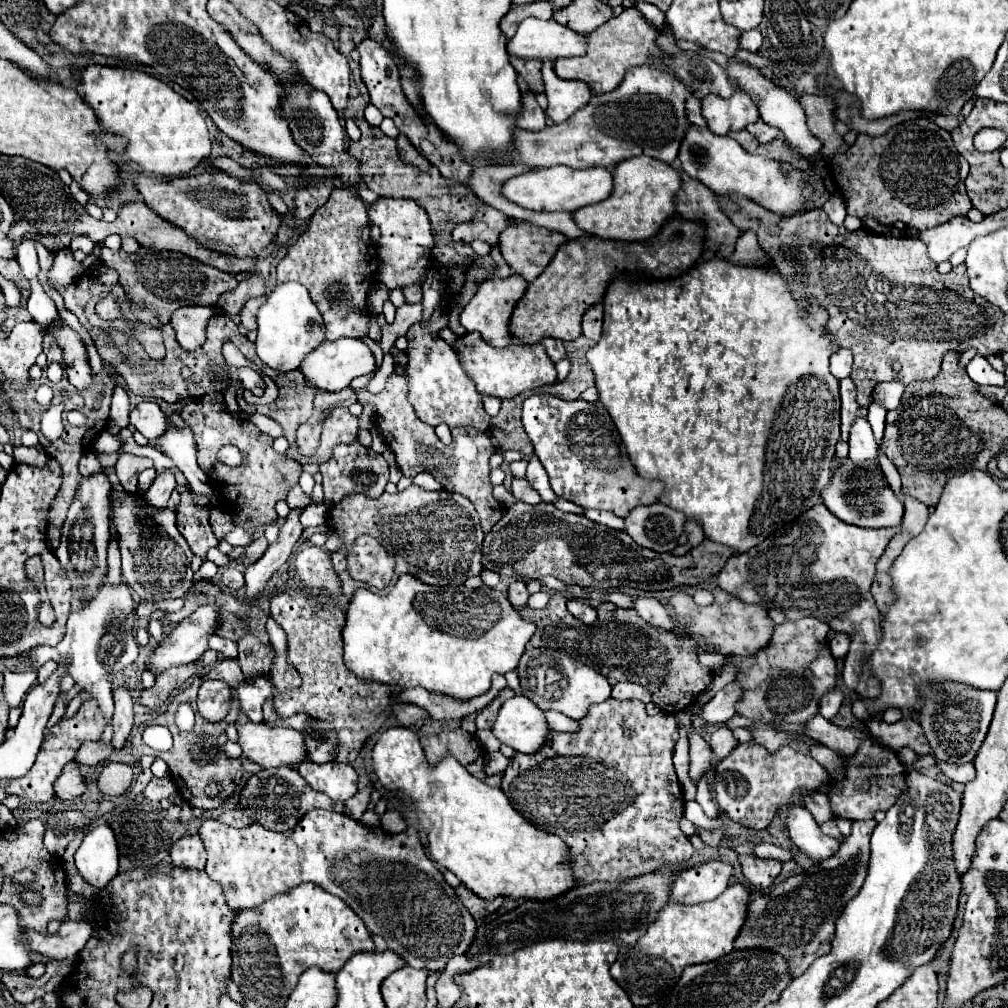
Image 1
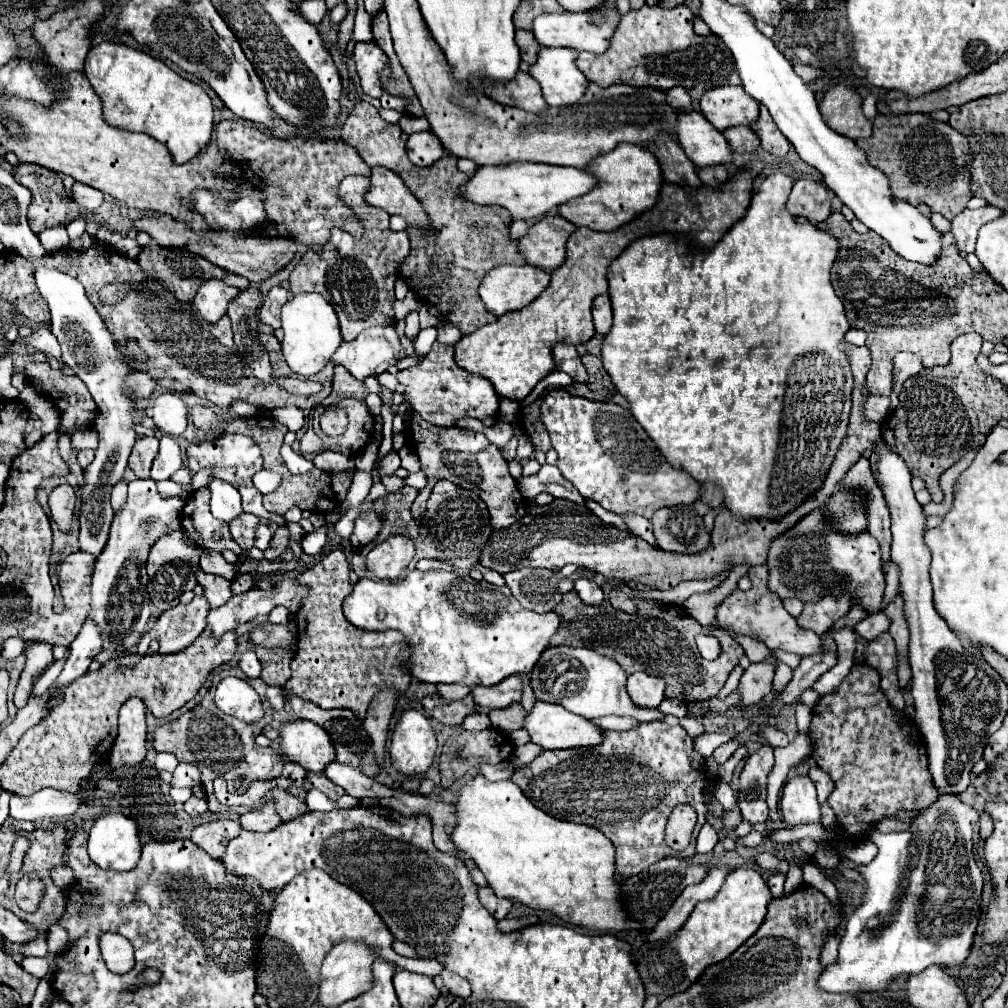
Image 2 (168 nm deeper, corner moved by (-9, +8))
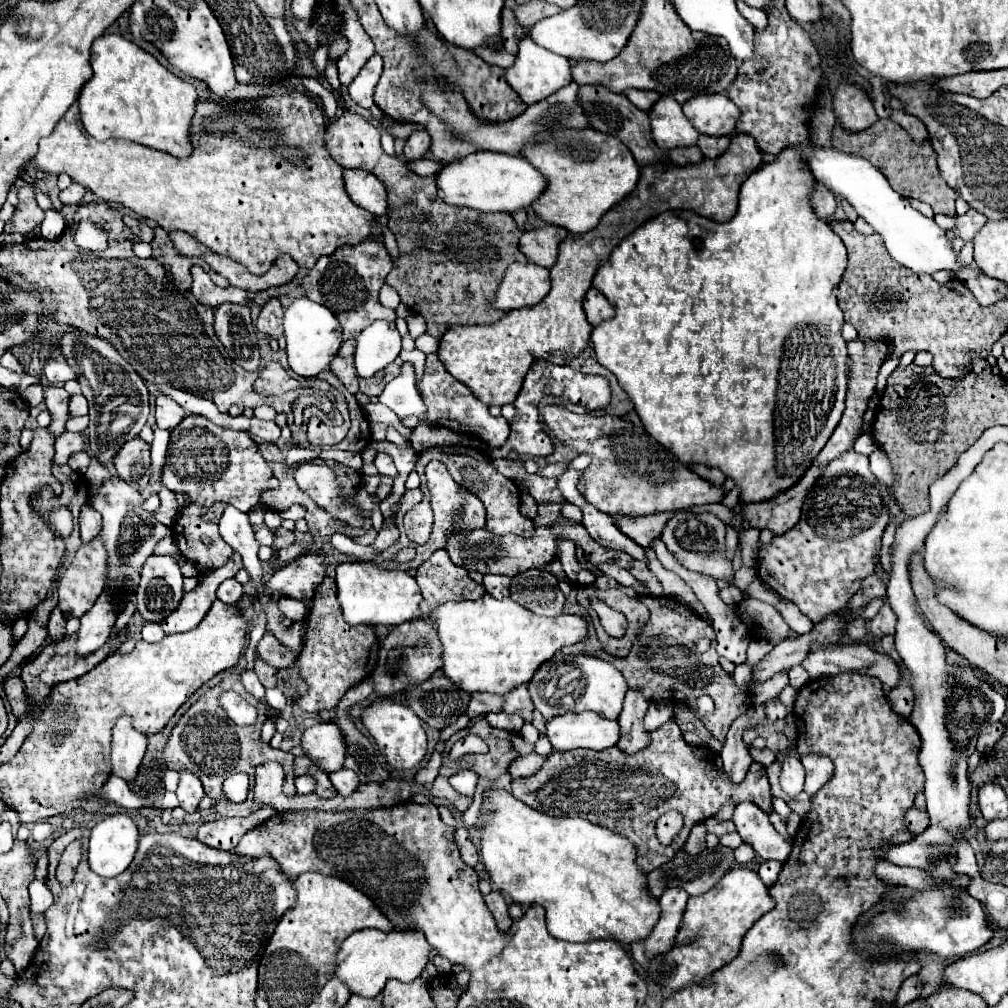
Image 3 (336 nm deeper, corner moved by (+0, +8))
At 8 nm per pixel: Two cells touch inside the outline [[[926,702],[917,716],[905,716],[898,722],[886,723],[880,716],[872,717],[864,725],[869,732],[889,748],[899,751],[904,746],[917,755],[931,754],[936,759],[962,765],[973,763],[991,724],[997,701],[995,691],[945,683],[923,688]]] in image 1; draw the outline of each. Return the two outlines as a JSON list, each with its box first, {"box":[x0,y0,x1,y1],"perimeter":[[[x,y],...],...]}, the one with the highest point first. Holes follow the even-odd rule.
[{"box":[917,683,997,765],"perimeter":[[[945,683],[923,688],[926,702],[917,716],[924,735],[934,750],[934,757],[962,765],[973,763],[991,724],[997,701],[995,691]]]},{"box":[865,716,934,755],"perimeter":[[[880,716],[872,717],[865,724],[869,732],[889,748],[899,751],[904,746],[911,748],[917,755],[934,755],[934,750],[924,735],[922,725],[916,716],[905,716],[898,722],[886,723]]]}]

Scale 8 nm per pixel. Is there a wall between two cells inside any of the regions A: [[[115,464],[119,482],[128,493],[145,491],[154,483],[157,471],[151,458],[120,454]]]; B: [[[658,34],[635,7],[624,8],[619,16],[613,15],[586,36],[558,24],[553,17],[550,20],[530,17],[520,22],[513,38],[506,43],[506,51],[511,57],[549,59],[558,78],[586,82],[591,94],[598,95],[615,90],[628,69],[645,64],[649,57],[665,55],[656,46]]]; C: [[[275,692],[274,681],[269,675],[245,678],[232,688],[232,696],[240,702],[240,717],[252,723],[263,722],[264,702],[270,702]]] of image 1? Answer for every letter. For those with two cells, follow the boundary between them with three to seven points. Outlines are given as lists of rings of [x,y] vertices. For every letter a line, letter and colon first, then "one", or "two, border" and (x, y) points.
A: two, border (152, 467), (147, 467), (137, 477), (137, 487), (139, 490)
B: two, border (586, 36), (586, 48), (581, 55), (560, 56), (551, 60)
C: one

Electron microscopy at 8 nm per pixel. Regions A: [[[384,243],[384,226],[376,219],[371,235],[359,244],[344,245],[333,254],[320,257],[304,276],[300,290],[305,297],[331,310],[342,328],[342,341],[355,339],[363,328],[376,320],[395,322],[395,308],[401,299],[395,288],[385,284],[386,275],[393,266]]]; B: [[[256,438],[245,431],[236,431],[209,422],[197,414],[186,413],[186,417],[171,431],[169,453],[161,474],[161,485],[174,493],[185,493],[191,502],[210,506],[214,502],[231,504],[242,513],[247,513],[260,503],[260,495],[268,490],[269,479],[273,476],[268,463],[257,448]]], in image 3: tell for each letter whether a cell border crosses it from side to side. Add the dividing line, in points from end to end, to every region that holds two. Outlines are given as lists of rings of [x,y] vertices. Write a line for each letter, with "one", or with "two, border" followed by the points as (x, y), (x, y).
A: two, border (384, 282), (379, 290), (378, 298), (385, 306), (394, 309)
B: one

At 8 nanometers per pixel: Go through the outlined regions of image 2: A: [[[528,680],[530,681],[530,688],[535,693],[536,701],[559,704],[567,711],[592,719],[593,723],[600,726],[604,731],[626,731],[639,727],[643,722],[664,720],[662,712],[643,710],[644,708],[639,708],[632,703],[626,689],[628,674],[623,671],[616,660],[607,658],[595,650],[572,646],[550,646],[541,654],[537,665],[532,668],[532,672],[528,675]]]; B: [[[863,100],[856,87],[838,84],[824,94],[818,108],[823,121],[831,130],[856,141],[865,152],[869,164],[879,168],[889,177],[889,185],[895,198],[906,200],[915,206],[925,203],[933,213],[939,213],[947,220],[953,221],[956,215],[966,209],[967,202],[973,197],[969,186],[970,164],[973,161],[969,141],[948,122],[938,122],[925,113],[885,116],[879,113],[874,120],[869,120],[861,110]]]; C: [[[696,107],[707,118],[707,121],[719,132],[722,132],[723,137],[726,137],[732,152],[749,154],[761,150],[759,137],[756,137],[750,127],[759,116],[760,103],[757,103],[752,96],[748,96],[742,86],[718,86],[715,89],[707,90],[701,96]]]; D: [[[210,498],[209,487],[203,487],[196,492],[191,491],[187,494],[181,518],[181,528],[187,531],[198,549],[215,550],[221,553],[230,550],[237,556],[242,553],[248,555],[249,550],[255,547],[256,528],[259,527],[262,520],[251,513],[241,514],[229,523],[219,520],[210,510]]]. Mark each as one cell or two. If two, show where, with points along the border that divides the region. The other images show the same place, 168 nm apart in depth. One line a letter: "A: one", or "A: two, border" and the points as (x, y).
A: two, border (592, 719), (614, 714), (630, 716), (641, 722)
B: two, border (874, 120), (870, 134), (866, 138), (860, 138), (856, 141)
C: two, border (749, 126), (743, 124), (733, 125), (722, 133)
D: two, border (229, 523), (231, 537), (242, 552)

